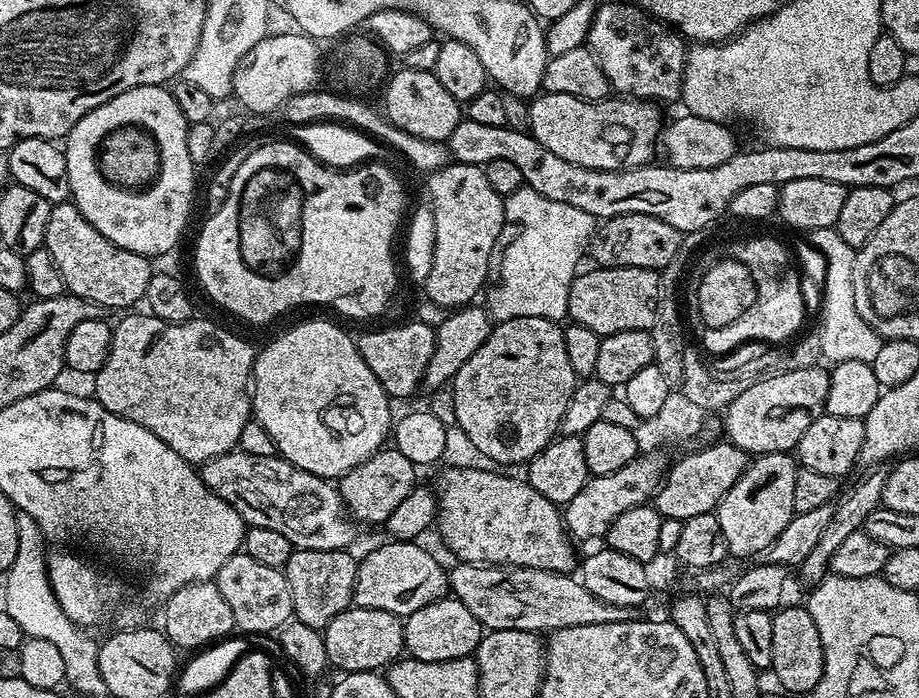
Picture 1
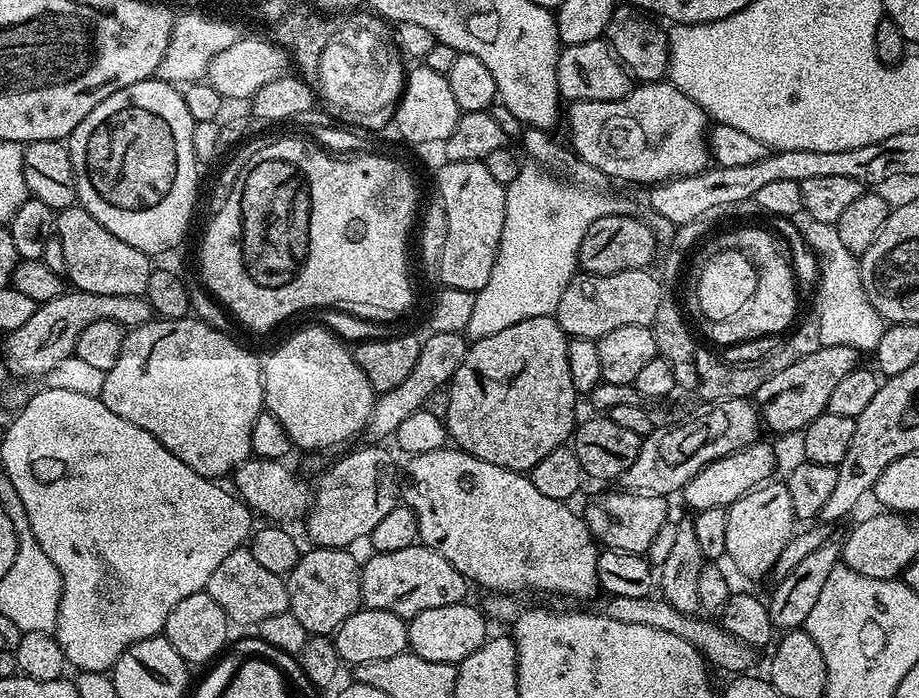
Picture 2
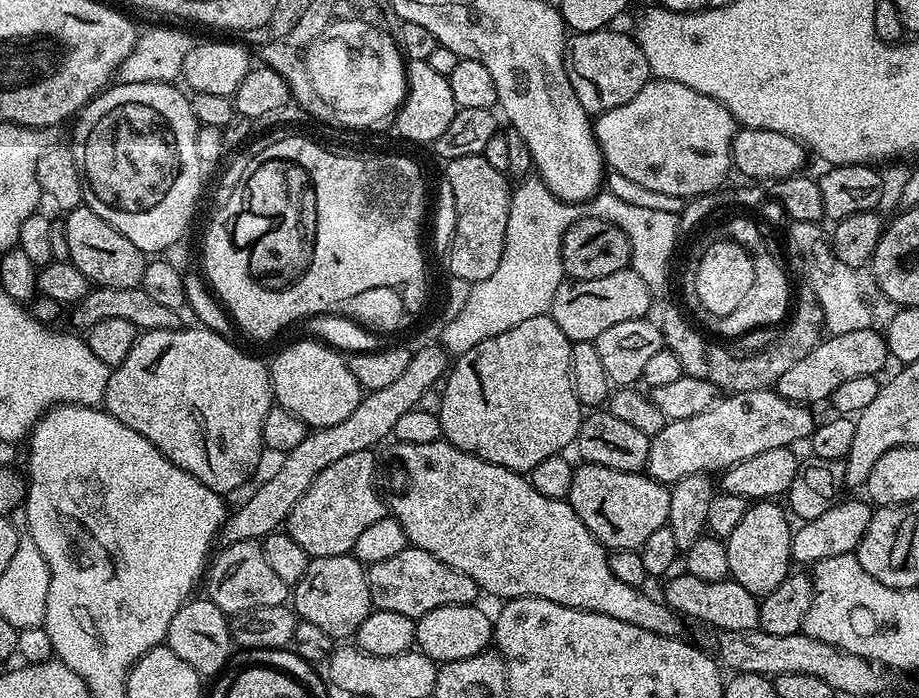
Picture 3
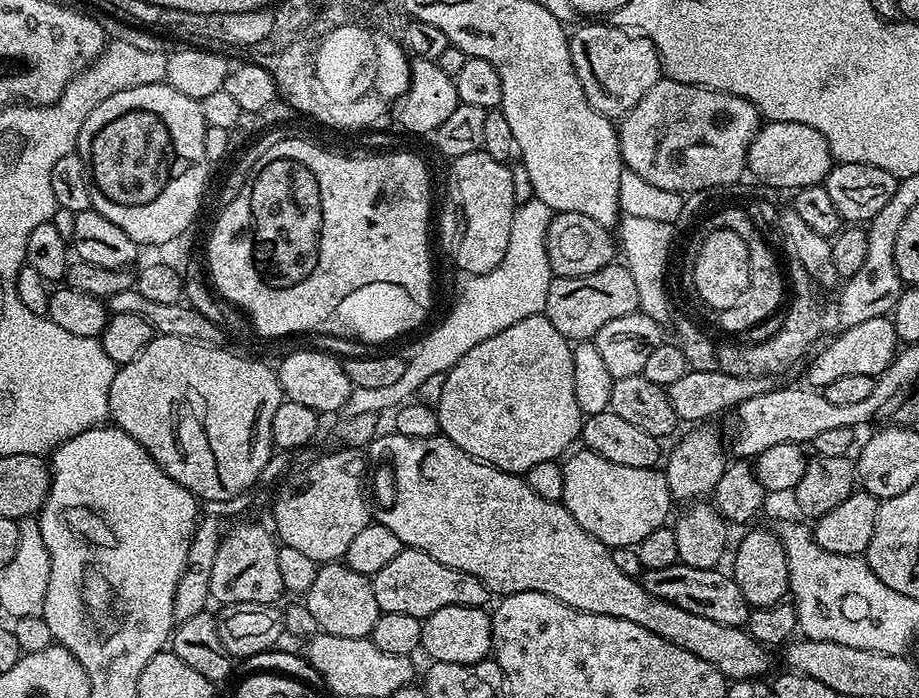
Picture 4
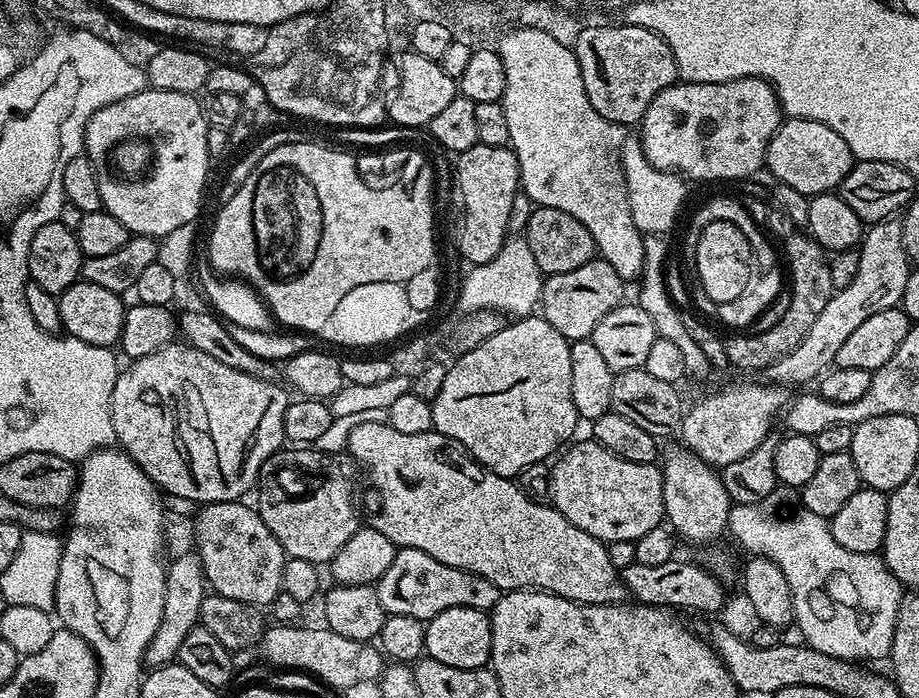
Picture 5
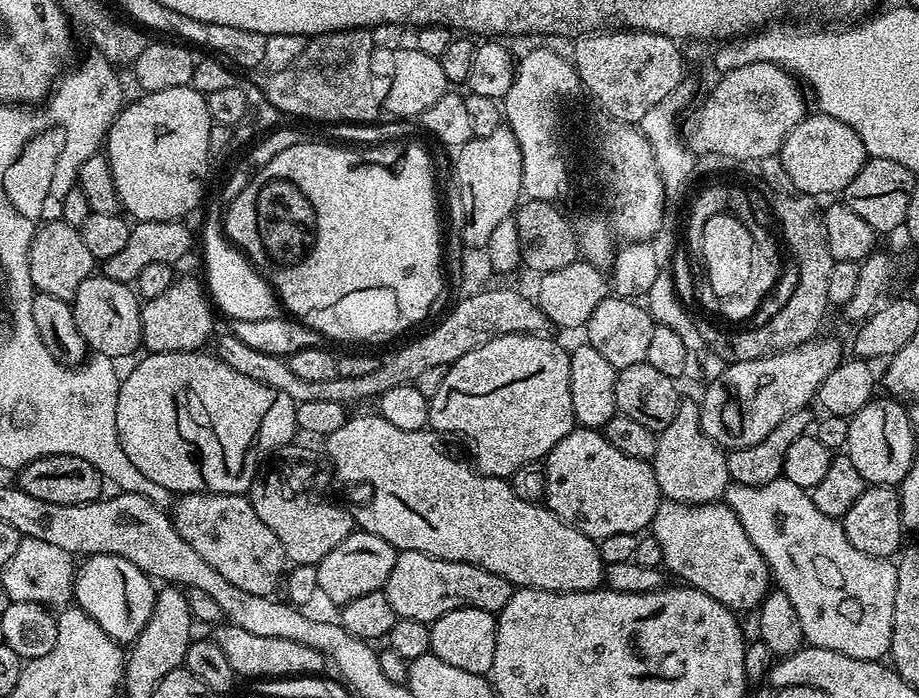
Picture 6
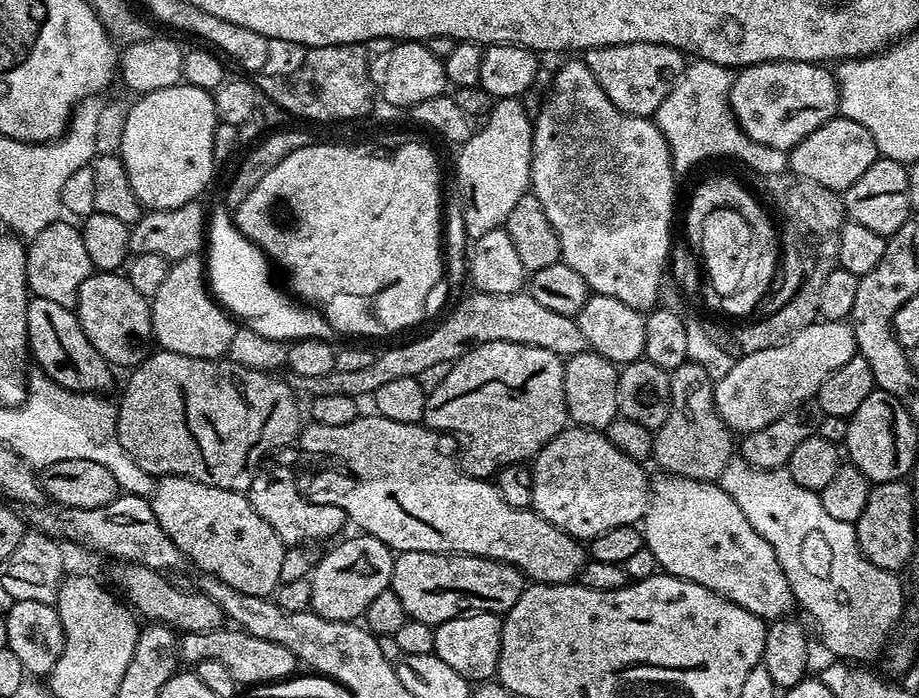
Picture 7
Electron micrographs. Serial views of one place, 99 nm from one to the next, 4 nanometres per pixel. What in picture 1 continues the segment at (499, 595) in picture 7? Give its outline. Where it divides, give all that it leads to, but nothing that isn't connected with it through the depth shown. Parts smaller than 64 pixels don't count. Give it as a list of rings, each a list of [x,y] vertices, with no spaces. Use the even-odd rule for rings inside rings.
[[[392,540],[373,552],[359,557],[352,603],[358,608],[386,610],[406,618],[430,602],[445,599],[449,595],[448,572],[426,549],[423,543]]]

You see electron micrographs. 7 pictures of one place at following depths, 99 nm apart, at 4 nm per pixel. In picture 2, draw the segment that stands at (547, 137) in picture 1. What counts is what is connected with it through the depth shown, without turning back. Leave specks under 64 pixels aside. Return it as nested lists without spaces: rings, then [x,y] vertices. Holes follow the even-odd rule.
[[[644,82],[636,87],[633,87],[628,95],[620,100],[574,100],[567,105],[568,140],[572,143],[573,150],[581,156],[580,160],[604,172],[604,175],[613,181],[614,179],[629,180],[632,184],[644,184],[643,186],[663,184],[665,180],[677,180],[680,176],[697,176],[699,172],[703,172],[705,168],[709,167],[708,134],[710,131],[710,117],[704,113],[702,106],[698,106],[698,102],[686,98],[686,94],[682,94],[682,90],[678,90],[670,82]]]

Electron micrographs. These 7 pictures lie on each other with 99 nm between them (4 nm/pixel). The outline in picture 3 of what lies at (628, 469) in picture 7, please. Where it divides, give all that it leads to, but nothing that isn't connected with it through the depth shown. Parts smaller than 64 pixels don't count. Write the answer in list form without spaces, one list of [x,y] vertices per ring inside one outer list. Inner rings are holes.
[[[581,463],[576,468],[574,474],[574,482],[570,482],[570,494],[568,495],[568,504],[574,510],[574,514],[578,514],[578,518],[582,518],[582,522],[586,526],[586,530],[590,530],[590,534],[596,537],[605,549],[615,550],[618,548],[635,548],[639,549],[642,542],[646,542],[646,538],[650,538],[650,534],[654,534],[654,530],[665,527],[668,523],[668,515],[670,514],[670,488],[667,484],[659,484],[653,480],[651,476],[643,471],[639,472],[623,472],[622,470],[610,470],[606,466],[598,466],[597,464]]]

